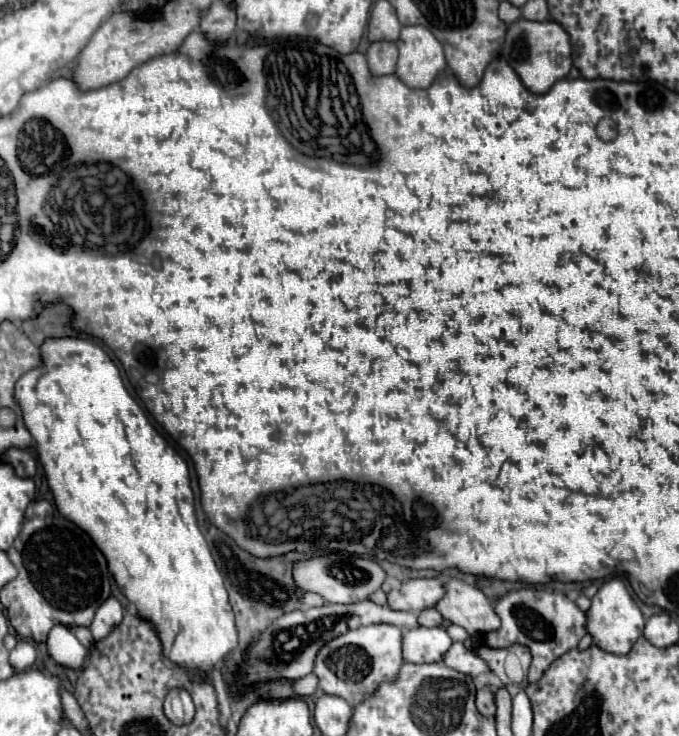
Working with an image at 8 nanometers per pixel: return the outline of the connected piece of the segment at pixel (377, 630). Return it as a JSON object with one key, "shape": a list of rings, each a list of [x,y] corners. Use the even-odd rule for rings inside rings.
{"shape":[[[373,624],[347,630],[341,634],[341,638],[325,642],[325,646],[321,646],[317,652],[313,674],[319,678],[319,688],[325,694],[341,696],[351,706],[357,706],[363,698],[373,694],[381,682],[393,680],[401,664],[401,628],[389,624]]]}

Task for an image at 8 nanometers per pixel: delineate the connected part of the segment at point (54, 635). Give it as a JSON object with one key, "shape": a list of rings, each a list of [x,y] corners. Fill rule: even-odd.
{"shape":[[[61,624],[49,632],[47,652],[57,664],[61,664],[63,668],[73,668],[73,670],[83,668],[87,660],[87,648],[83,648],[81,642],[75,638],[75,634]]]}

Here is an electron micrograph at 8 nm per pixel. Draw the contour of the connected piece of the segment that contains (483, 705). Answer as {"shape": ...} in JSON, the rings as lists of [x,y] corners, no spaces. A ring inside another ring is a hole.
{"shape":[[[477,690],[477,710],[483,716],[493,716],[495,714],[495,704],[493,704],[493,692],[491,690]]]}

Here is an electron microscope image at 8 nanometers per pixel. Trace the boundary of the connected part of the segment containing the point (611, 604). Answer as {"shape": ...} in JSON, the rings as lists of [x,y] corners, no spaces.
{"shape":[[[619,578],[607,580],[599,588],[599,592],[591,598],[591,608],[587,612],[587,624],[585,624],[585,628],[593,636],[593,644],[599,646],[605,652],[627,654],[633,648],[635,640],[643,634],[645,620],[643,620],[641,610],[633,602],[631,594],[627,592],[623,580],[619,580]]]}

